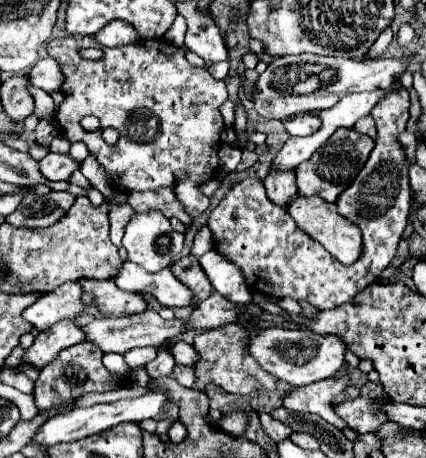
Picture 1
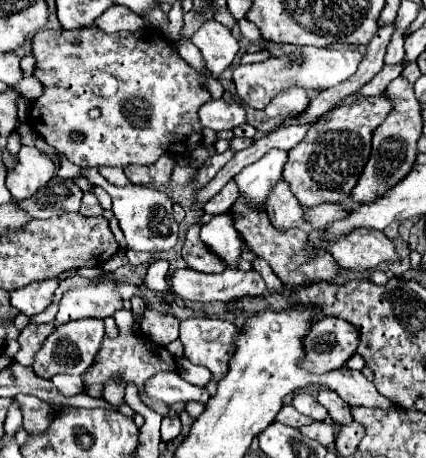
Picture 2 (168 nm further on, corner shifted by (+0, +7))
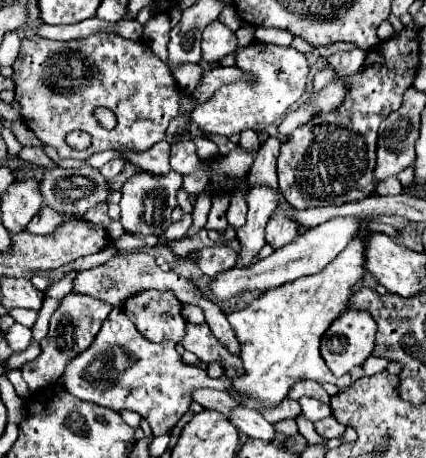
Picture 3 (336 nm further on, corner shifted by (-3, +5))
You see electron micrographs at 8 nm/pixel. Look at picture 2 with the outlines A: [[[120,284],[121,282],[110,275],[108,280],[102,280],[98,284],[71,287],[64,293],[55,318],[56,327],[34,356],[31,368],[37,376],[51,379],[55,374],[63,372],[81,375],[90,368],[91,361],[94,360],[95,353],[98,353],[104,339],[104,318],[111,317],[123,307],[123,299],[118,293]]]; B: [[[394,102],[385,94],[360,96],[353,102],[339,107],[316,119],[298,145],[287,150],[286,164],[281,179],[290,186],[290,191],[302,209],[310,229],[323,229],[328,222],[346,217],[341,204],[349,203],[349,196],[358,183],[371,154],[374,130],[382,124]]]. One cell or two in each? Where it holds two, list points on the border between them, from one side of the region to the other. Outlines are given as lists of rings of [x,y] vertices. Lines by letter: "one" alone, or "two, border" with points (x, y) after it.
A: two, border (103, 319), (96, 316), (84, 316), (82, 318), (66, 320), (56, 326)
B: two, border (340, 205), (336, 202), (325, 202), (309, 207), (306, 210)

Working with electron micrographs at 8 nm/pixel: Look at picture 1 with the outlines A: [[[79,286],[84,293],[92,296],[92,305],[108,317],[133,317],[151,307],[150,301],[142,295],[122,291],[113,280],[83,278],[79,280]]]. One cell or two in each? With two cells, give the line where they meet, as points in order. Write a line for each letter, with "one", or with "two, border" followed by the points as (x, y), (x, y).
A: one

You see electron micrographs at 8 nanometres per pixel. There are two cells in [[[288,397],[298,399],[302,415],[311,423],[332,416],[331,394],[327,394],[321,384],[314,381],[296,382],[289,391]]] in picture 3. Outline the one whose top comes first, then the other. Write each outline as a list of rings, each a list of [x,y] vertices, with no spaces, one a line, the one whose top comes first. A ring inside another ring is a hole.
[[[299,381],[296,382],[293,388],[289,391],[288,397],[292,400],[301,399],[301,397],[316,398],[325,405],[331,405],[331,394],[327,394],[321,384],[314,381]]]
[[[301,397],[301,399],[298,399],[298,405],[302,415],[311,423],[317,423],[323,418],[332,416],[332,407],[316,400],[316,398]]]

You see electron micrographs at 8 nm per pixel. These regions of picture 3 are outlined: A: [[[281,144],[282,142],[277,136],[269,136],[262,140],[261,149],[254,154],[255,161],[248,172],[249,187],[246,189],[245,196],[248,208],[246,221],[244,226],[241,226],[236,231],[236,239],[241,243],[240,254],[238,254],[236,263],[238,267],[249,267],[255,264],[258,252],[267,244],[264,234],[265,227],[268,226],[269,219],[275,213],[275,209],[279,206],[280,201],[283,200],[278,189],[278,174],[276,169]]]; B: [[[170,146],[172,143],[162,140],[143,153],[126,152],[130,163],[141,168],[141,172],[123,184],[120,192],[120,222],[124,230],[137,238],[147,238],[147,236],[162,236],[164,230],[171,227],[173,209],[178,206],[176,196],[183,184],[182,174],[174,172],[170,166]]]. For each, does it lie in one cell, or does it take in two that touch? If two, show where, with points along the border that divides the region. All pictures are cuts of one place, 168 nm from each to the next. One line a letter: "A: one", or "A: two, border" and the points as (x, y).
A: two, border (249, 186), (256, 183), (265, 183), (277, 189)
B: two, border (172, 169), (161, 174), (141, 170)

